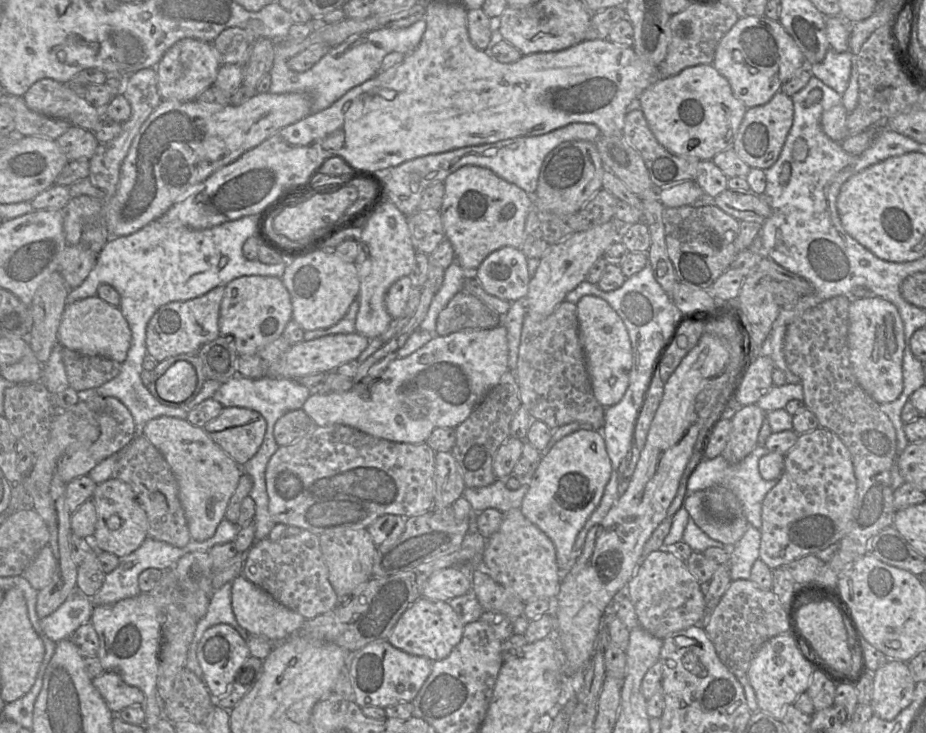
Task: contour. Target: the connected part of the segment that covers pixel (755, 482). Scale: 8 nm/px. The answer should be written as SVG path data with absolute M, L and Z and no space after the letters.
M756 445L750 454L738 463L729 463L722 455L713 459L703 459L687 481L687 494L698 490L706 490L714 486L722 486L732 491L742 505L742 513L748 523L761 529L762 526L762 503L767 493L778 483L779 479L764 480L759 472L758 463L761 457L770 451L764 445Z

